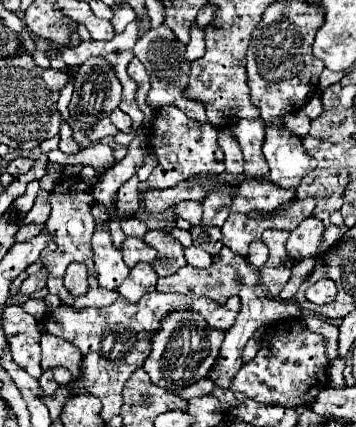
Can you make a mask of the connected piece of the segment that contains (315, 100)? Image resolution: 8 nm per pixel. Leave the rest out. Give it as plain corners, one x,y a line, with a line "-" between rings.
314,95
302,109
306,111
306,115
308,115
310,119
316,119
316,117
322,113
322,99
320,99
320,95

